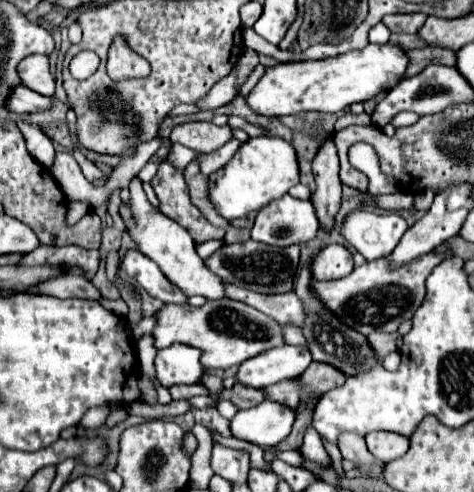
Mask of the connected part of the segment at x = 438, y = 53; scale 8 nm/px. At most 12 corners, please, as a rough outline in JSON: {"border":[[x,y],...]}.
{"border":[[441,46],[409,50],[407,76],[429,64],[455,66],[455,50]]}

